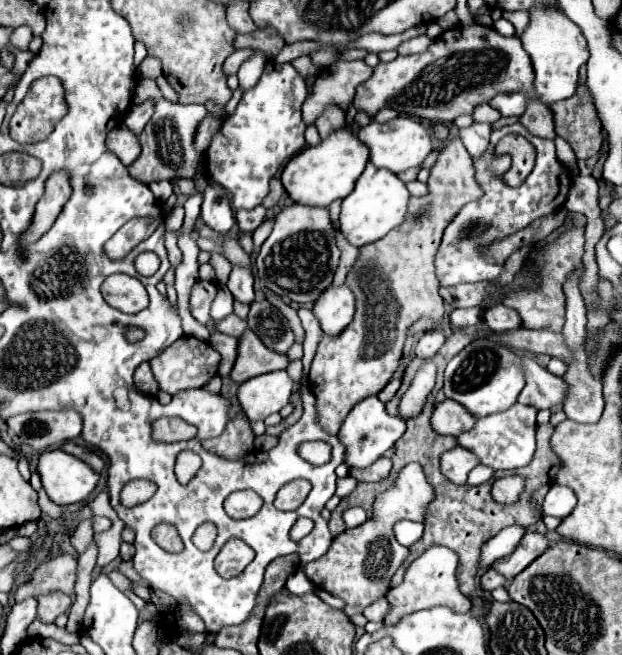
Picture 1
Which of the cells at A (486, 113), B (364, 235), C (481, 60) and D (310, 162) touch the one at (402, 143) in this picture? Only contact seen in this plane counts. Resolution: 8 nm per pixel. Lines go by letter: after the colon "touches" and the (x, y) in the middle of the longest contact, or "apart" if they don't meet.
A: apart
B: touches (382, 167)
C: touches (415, 118)
D: touches (367, 146)

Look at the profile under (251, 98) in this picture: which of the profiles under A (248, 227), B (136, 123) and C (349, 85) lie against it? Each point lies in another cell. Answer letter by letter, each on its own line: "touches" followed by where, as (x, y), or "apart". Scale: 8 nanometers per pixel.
A: touches (248, 209)
B: apart
C: touches (301, 111)

